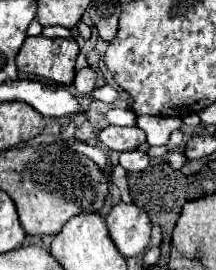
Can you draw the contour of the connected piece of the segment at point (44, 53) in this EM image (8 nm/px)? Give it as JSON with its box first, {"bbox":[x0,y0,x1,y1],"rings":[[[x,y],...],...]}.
{"bbox":[16,36,80,84],"rings":[[[28,36],[16,64],[20,72],[50,78],[58,84],[72,84],[78,52],[80,46],[76,40]]]}

